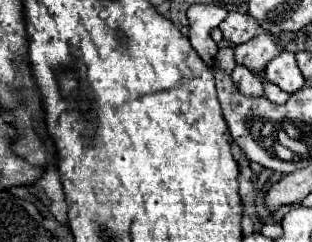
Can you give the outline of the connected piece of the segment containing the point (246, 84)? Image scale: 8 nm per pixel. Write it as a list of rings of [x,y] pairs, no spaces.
[[[237,66],[233,70],[231,78],[233,78],[233,82],[235,82],[235,86],[239,88],[241,94],[245,94],[245,96],[265,96],[263,82],[255,74],[245,70],[245,66]]]

